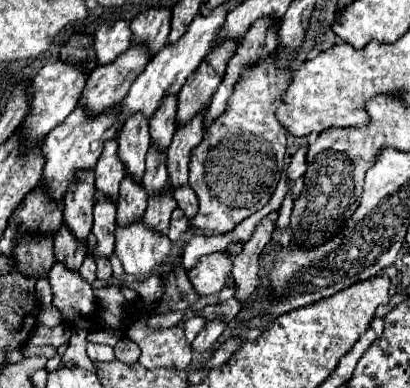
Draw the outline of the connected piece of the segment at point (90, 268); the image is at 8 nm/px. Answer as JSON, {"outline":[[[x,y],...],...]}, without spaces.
{"outline":[[[88,255],[86,259],[84,259],[84,263],[82,263],[82,267],[80,267],[80,275],[88,281],[88,283],[96,283],[96,261]]]}

